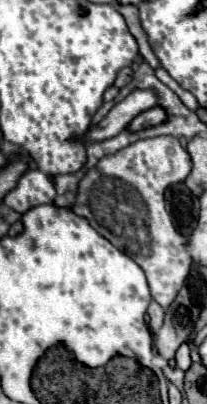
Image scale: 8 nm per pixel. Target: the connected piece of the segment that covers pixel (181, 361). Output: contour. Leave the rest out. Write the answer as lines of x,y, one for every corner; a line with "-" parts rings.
183,343
179,349
177,349
177,355
175,355
175,361
177,361
177,367
179,369
183,369
183,371
187,371
189,369
189,365
191,365
191,349
189,349
189,345
187,343

